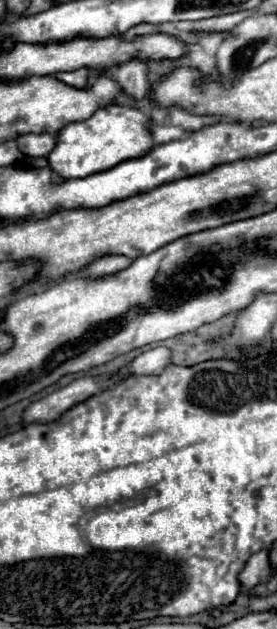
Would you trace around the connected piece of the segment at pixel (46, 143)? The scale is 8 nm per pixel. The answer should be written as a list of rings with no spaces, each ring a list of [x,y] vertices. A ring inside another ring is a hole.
[[[26,133],[16,139],[18,149],[28,157],[48,157],[56,145],[56,133]]]

